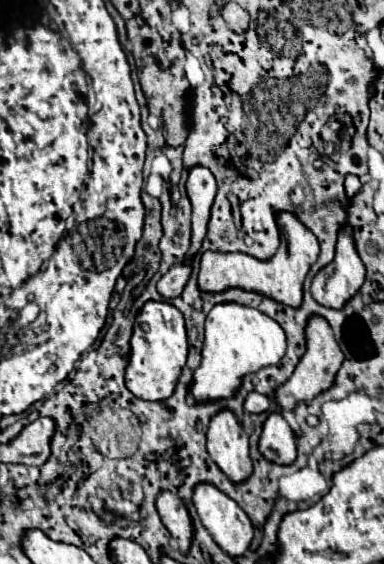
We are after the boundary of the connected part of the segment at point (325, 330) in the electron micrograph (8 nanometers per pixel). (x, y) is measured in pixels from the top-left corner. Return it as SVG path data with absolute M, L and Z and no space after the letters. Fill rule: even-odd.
M310 315L306 329L304 329L304 335L306 335L306 353L298 361L292 377L288 381L284 381L282 385L278 385L274 395L272 395L272 399L280 411L294 411L298 403L310 401L320 391L326 391L332 385L332 379L334 379L340 363L344 361L344 355L342 355L336 339L332 335L332 327L328 325L328 321L324 317Z

